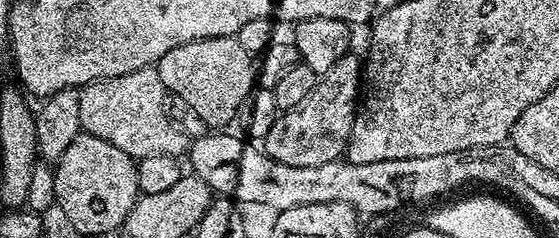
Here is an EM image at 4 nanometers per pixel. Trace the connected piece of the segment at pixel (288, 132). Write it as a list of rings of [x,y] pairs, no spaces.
[[[348,53],[339,58],[329,73],[317,82],[305,101],[282,112],[263,140],[263,150],[285,165],[308,168],[336,162],[350,142],[355,113],[361,97],[362,60]]]

